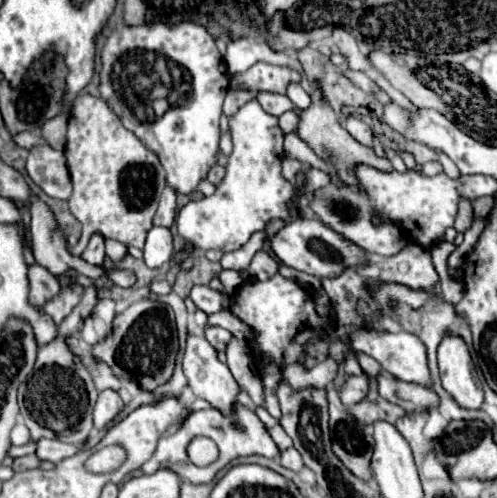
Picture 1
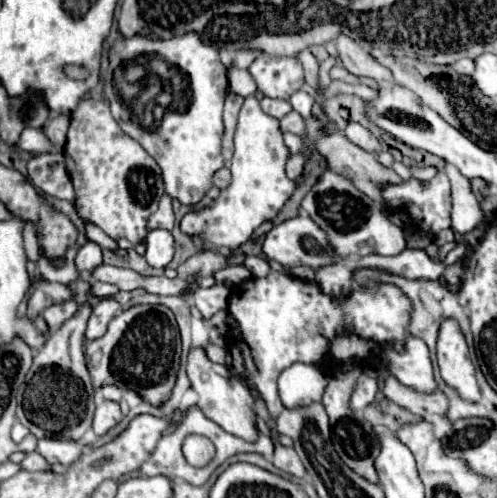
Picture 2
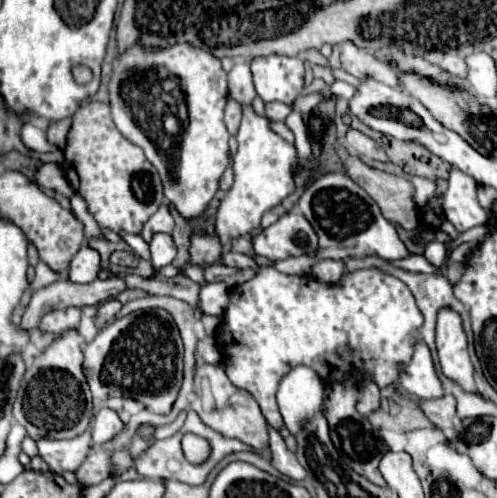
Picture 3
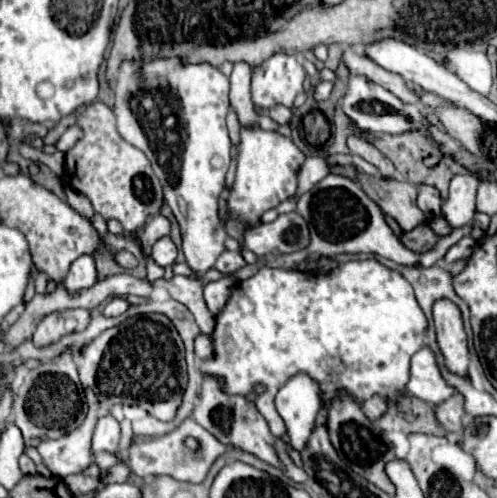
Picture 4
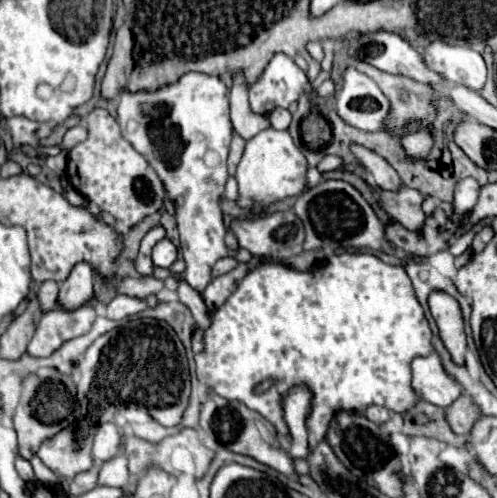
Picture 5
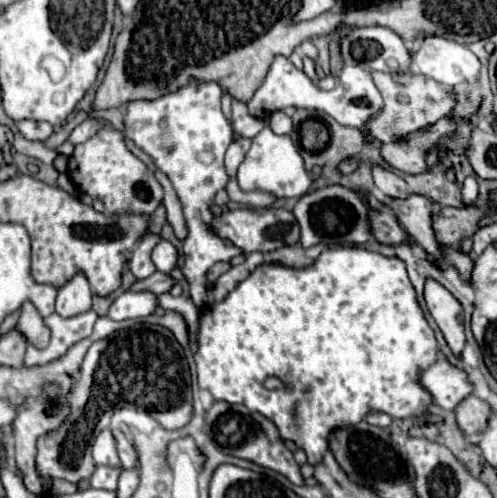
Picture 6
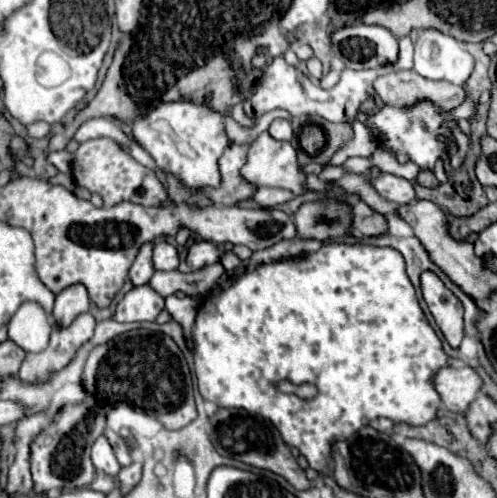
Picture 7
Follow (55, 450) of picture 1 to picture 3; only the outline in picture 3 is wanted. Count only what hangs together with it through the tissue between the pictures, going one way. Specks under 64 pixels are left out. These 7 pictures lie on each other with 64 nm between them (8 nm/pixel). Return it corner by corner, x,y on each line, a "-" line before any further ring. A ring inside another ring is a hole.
84,432
70,440
50,440
44,438
38,442
40,456
50,466
50,472
64,474
64,472
76,472
80,464
86,460
86,454
90,450
90,432

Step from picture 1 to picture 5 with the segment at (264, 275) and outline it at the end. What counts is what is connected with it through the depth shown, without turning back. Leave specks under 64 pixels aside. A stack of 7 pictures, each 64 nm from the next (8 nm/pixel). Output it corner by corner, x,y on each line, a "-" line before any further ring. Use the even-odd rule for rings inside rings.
224,258
224,260
218,260
216,264
214,264
214,268
212,268
212,278
216,278
216,276
222,276
222,274
226,274
226,272
230,272
232,268
236,268
236,260
234,258

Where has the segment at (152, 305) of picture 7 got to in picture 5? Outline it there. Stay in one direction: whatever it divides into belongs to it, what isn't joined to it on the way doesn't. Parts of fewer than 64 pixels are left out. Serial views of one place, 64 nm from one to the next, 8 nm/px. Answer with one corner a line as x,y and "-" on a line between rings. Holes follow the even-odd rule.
118,294
108,306
106,306
106,318
110,320
122,320
126,316
138,314
148,308
148,302
144,298
134,298
126,294

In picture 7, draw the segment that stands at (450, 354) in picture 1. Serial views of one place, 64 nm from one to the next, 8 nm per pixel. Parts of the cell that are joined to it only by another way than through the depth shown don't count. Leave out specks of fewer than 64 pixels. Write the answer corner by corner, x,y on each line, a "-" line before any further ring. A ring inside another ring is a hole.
430,270
422,272
420,284
422,284
424,300
426,300
426,304
428,304
430,312
432,312
438,328
442,330
444,338
448,340
448,344
452,348
460,346
460,340
464,336
464,324
462,324
462,314
464,312
462,312
460,300

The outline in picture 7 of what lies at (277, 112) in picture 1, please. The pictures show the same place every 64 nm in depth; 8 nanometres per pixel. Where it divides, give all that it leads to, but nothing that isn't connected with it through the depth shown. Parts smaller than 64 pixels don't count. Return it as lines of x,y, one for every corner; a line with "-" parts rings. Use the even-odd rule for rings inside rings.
274,120
268,128
268,134
280,142
288,142
292,138
292,126
288,120

